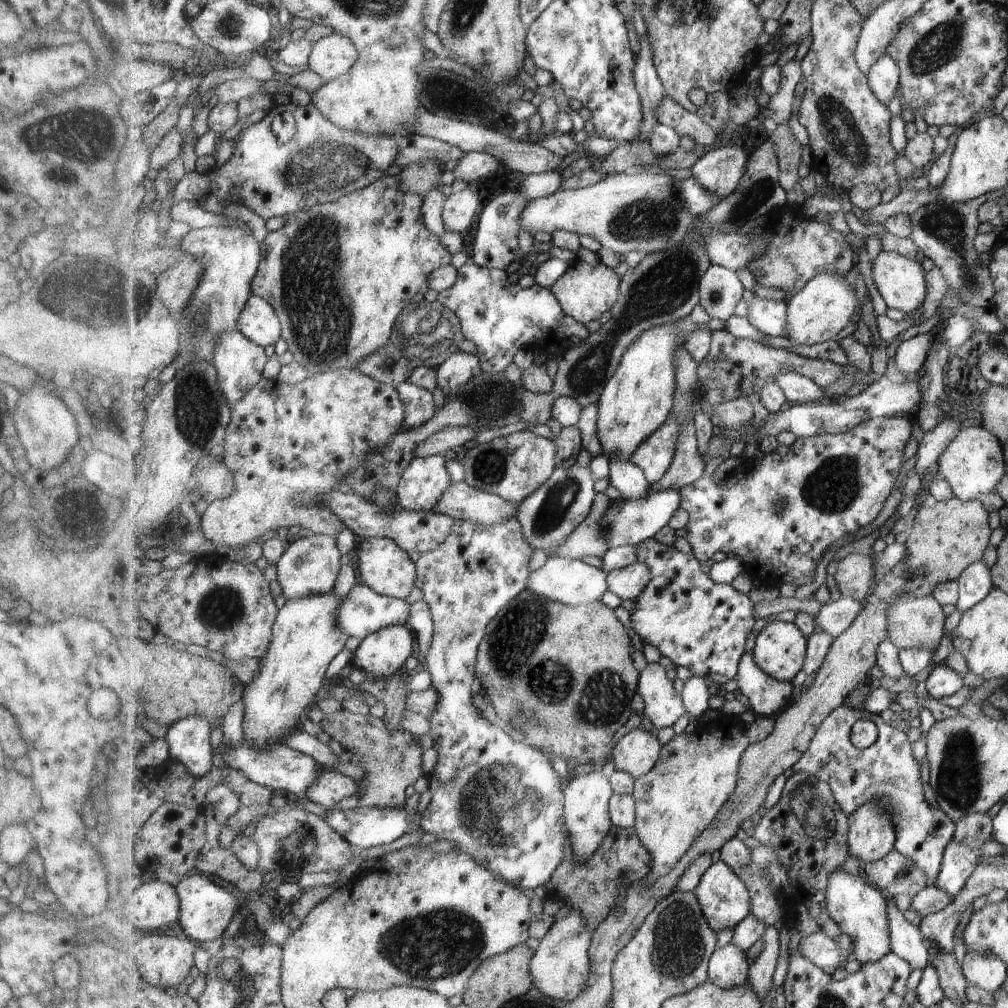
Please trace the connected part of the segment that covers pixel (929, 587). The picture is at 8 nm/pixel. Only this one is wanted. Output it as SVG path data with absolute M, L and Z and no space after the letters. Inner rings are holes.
M954 496L951 500L948 501L936 501L934 506L920 506L919 510L917 511L917 515L913 520L910 535L905 542L905 546L907 547L907 554L903 560L905 563L905 568L907 568L905 582L895 582L895 584L901 584L901 586L895 586L895 588L901 588L900 594L901 592L910 593L914 597L933 596L934 590L941 583L957 581L958 578L963 574L963 571L967 570L973 563L978 563L979 561L984 560L986 550L990 547L989 538L991 538L991 534L993 534L993 528L990 526L990 512L987 512L985 506L983 506L983 504L981 504L981 502L978 500L964 501L959 497Z

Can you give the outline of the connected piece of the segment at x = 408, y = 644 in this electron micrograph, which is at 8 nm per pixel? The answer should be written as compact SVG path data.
M405 625L382 628L360 642L351 662L377 680L393 678L404 671L407 658L415 655L415 639Z

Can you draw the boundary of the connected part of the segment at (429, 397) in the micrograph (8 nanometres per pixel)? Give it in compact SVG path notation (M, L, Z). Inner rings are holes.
M409 381L399 383L395 388L398 389L398 393L406 403L403 431L422 427L434 418L437 408L435 408L435 396L431 391L418 387Z

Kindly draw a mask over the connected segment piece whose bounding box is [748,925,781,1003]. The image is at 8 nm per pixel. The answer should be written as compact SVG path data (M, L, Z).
M769 925L766 928L763 936L765 948L762 954L755 958L755 962L750 965L748 981L763 1003L775 988L773 972L775 972L775 968L779 964L779 956L781 956L780 931L775 925Z

